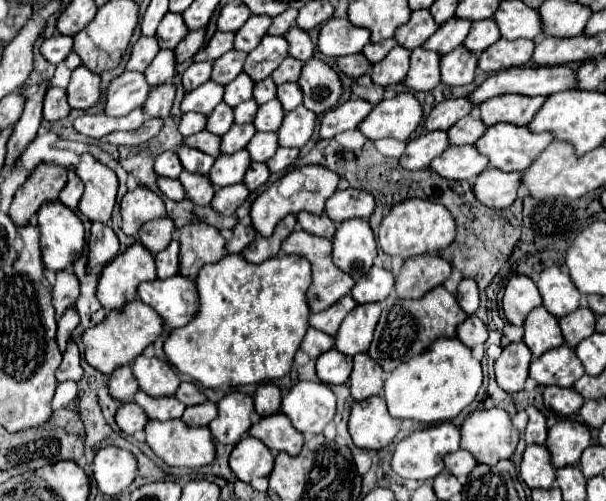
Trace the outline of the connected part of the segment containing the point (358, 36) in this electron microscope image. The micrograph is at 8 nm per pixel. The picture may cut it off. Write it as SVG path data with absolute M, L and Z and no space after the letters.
M331 17L319 31L317 49L325 57L343 57L361 53L361 49L369 43L369 31L363 27L355 27L349 19Z

